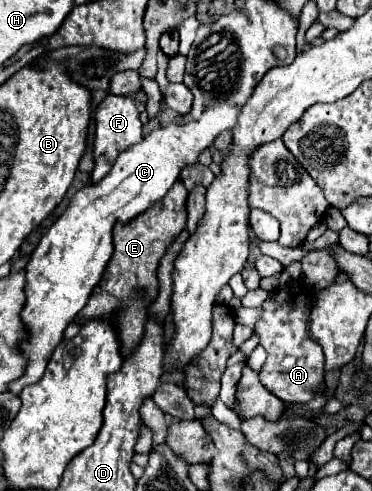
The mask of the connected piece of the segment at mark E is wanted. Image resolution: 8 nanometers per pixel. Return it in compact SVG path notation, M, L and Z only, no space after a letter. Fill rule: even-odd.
M178 179L172 185L172 189L160 201L156 201L150 209L146 209L144 213L140 213L138 217L134 217L128 223L116 223L116 227L114 227L114 255L104 271L100 285L94 287L86 307L76 317L76 321L86 323L90 319L114 315L114 321L120 331L124 357L128 357L128 353L132 355L132 351L140 345L140 341L144 337L148 305L158 295L156 269L158 269L162 255L170 247L170 243L186 227L186 219L188 219L186 217L188 213L184 211L186 199L188 199L188 191L182 185L182 179ZM138 289L144 289L146 293L140 295Z

